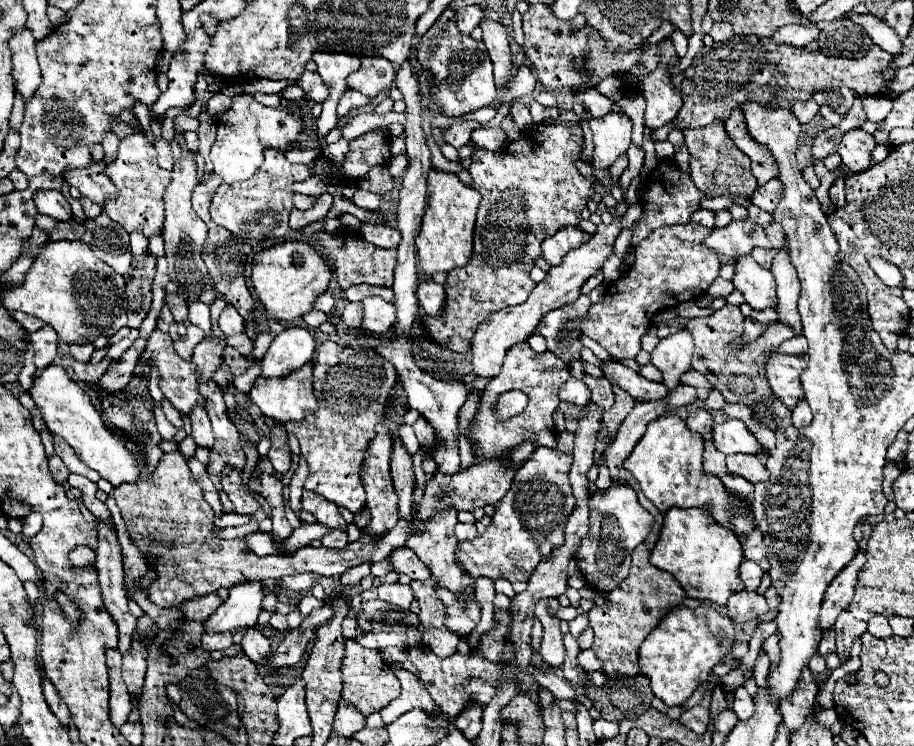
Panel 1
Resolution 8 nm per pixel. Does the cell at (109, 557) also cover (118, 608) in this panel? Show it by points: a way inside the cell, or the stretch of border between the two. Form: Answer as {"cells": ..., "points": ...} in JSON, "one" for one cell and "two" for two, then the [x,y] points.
{"cells":"one","points":[[117,583]]}

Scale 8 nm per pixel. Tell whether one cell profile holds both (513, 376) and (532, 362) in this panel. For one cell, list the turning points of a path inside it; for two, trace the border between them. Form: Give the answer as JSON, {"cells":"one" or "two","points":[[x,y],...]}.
{"cells":"one","points":[[522,372]]}

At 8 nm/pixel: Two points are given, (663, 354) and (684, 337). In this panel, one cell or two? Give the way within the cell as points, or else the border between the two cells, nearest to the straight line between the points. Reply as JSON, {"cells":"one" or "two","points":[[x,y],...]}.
{"cells":"one","points":[[671,345]]}

